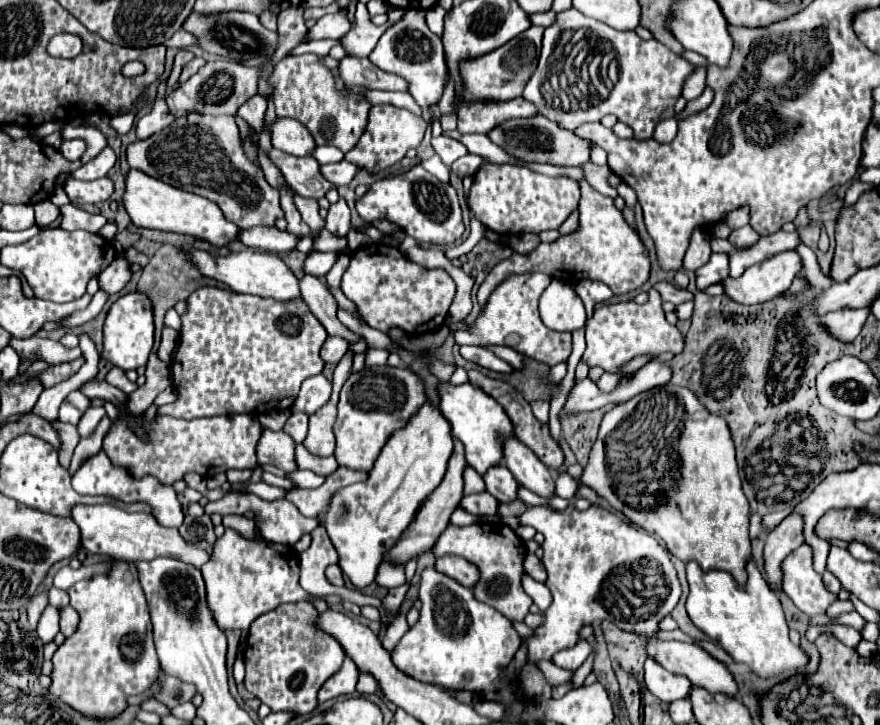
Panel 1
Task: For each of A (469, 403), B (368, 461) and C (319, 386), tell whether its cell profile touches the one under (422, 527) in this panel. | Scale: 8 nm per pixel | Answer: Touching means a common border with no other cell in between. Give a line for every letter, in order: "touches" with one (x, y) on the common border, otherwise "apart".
A: touches (463, 449)
B: apart
C: apart

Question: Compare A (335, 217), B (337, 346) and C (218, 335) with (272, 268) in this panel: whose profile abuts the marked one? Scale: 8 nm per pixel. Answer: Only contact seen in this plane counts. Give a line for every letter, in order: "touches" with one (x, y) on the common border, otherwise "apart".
A: apart
B: apart
C: touches (262, 297)

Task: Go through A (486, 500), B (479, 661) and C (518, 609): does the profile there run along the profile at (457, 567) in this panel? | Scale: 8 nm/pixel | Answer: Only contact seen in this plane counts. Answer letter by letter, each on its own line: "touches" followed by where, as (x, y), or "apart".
A: apart
B: touches (449, 576)
C: touches (465, 559)

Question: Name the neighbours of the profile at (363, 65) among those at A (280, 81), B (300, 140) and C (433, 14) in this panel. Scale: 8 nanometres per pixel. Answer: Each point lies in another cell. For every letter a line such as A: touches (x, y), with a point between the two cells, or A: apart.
A: touches (356, 85)
B: apart
C: apart

